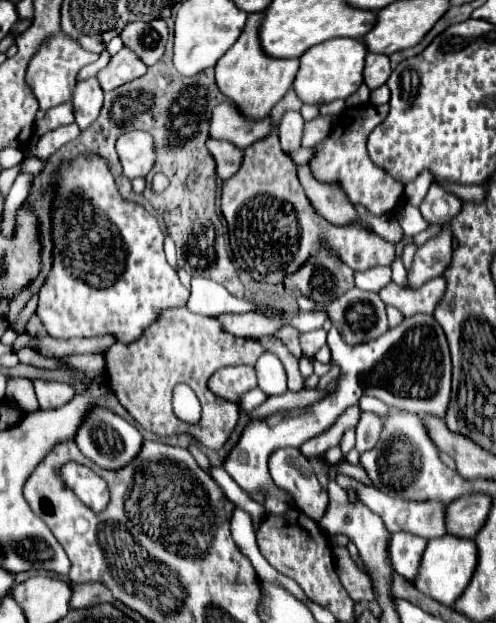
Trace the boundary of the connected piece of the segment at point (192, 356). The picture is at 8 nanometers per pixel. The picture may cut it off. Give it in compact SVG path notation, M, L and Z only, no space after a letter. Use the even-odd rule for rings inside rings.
M183 306L165 310L135 342L115 342L105 350L105 362L113 394L145 430L157 436L189 432L203 446L217 450L221 436L229 436L235 428L237 406L221 404L221 398L209 390L207 380L223 366L255 364L263 352L255 338L233 336L225 332L215 318L193 314ZM181 382L195 390L203 408L201 420L193 424L193 428L181 428L181 420L173 412L173 388Z

